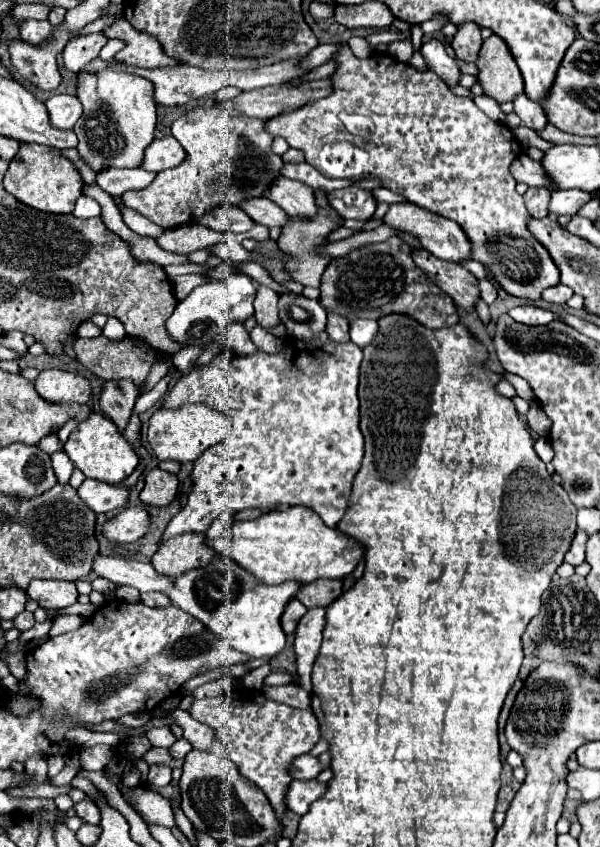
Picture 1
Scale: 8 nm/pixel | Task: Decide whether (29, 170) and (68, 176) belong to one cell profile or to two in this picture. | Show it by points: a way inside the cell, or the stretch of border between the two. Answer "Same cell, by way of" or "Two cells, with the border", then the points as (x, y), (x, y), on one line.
Same cell, by way of (39, 175)

